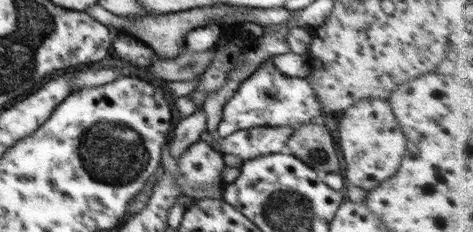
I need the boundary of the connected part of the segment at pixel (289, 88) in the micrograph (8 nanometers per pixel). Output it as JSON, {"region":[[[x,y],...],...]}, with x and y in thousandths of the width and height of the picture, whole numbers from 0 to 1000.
{"region":[[[581,241],[564,250],[510,358],[497,409],[471,461],[461,543],[465,595],[531,547],[632,547],[649,526],[687,526],[691,491],[679,474],[658,362],[643,336],[615,332],[590,310],[577,276],[577,246]]]}

